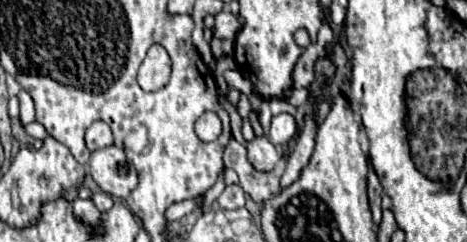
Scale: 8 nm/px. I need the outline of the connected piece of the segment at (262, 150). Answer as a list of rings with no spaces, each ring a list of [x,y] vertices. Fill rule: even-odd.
[[[265,135],[253,137],[253,141],[247,143],[247,153],[249,153],[249,161],[257,171],[271,171],[279,161],[279,153],[275,145]]]

